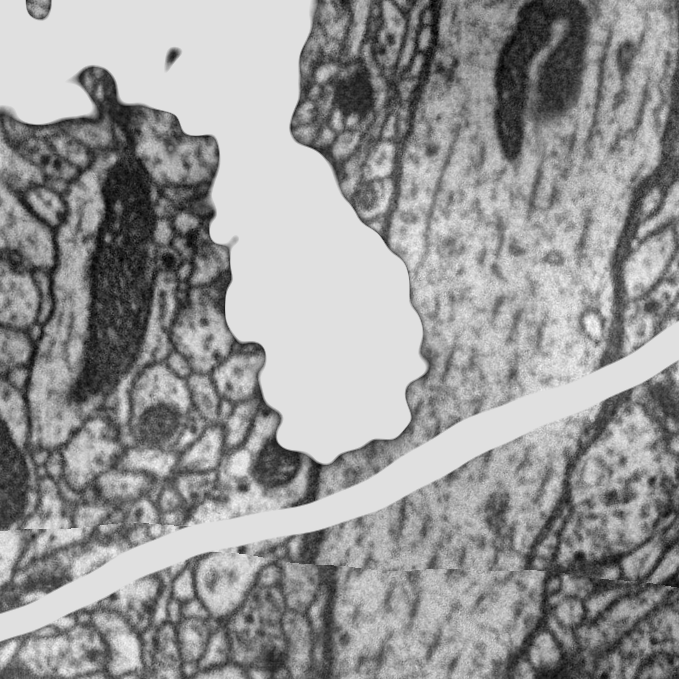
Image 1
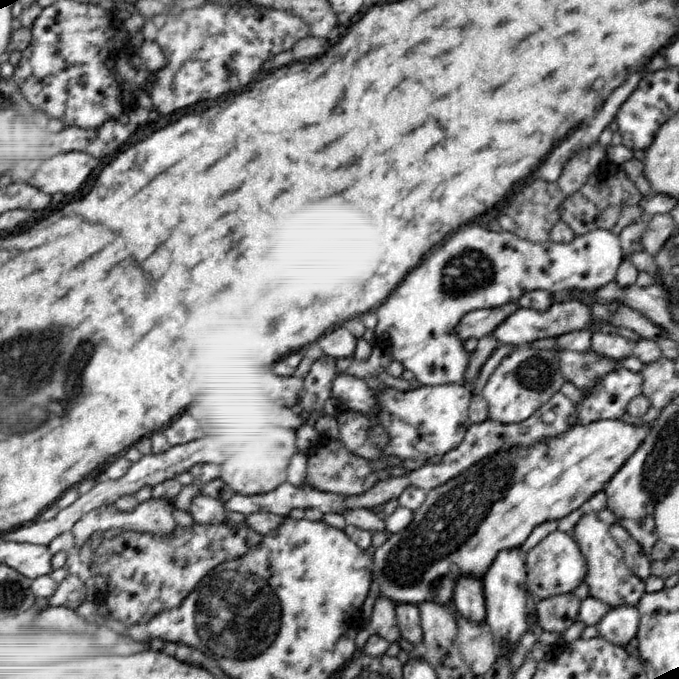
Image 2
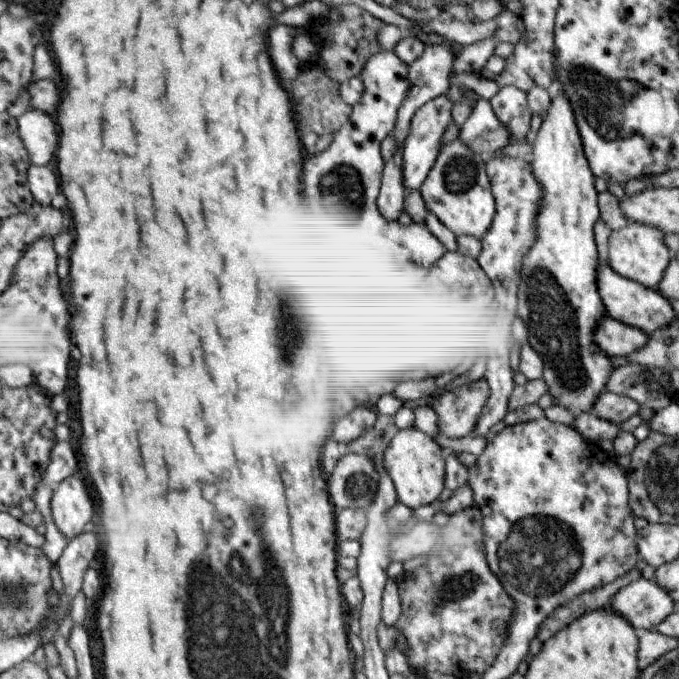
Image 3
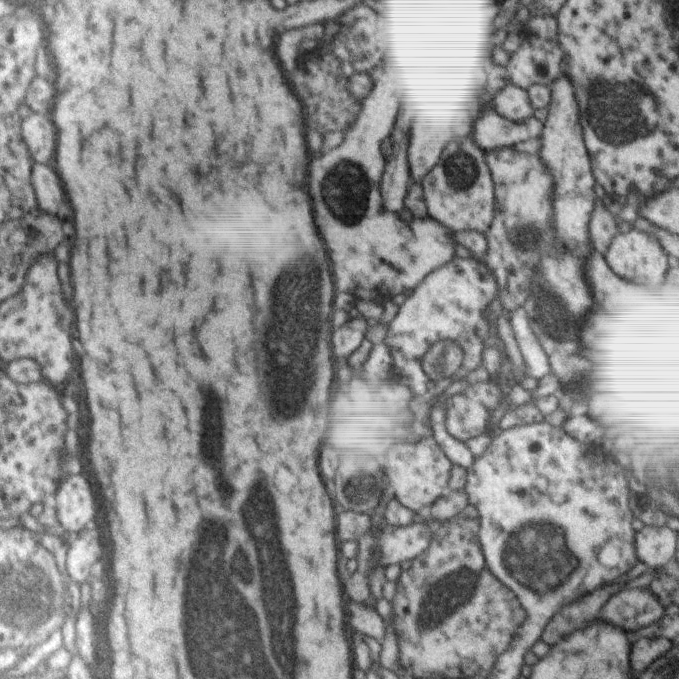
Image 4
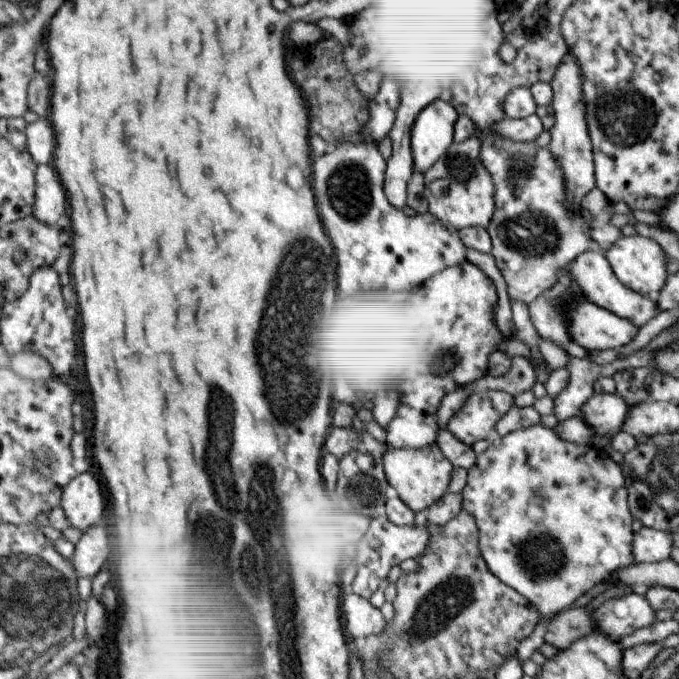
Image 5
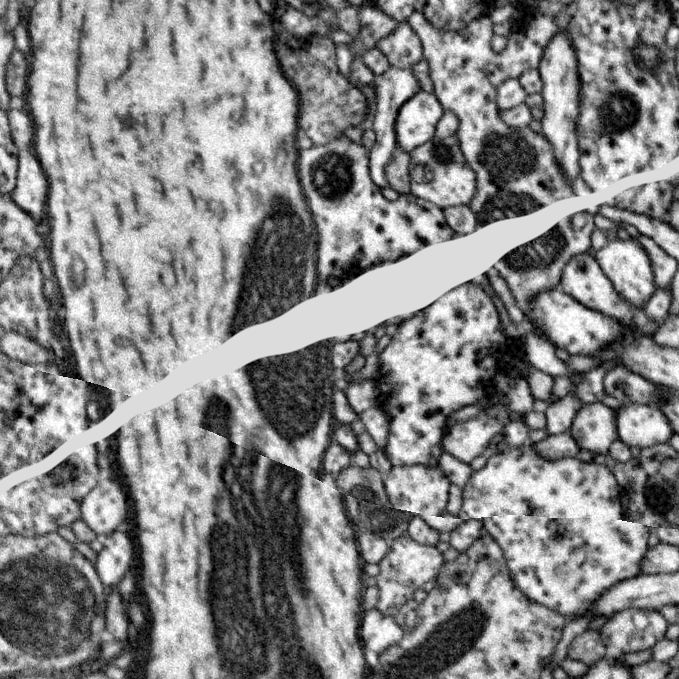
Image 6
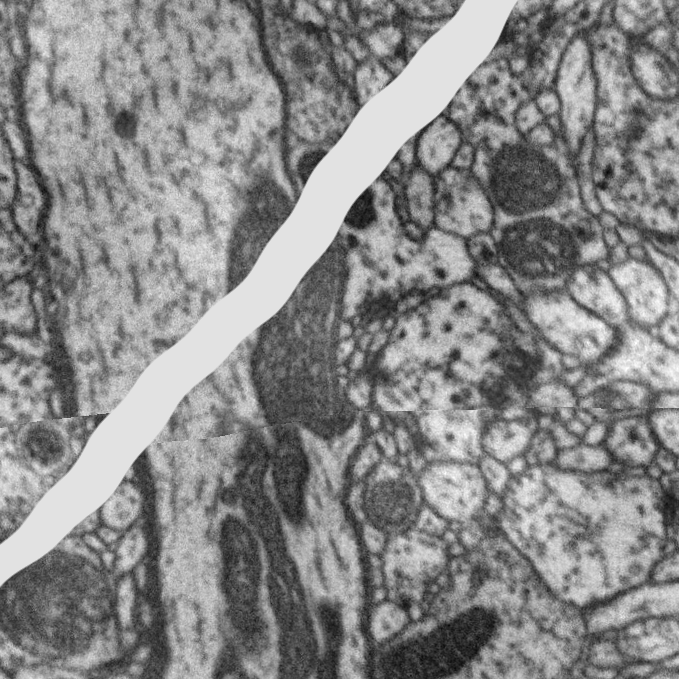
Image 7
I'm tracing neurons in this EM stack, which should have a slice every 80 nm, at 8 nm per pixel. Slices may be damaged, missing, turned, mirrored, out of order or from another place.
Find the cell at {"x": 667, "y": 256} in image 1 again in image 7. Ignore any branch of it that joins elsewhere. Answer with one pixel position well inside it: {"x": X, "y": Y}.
{"x": 125, "y": 507}

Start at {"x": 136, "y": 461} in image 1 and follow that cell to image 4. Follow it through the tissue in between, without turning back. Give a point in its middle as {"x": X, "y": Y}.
{"x": 491, "y": 132}

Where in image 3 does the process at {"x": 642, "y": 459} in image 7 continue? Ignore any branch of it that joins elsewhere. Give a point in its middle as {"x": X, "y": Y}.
{"x": 611, "y": 407}

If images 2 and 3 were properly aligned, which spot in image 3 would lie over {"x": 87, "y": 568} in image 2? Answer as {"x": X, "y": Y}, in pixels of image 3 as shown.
{"x": 429, "y": 668}

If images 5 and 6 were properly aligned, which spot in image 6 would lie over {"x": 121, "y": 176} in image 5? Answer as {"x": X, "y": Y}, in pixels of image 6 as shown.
{"x": 101, "y": 159}

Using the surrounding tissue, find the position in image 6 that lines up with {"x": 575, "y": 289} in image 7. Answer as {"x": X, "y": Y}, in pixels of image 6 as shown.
{"x": 566, "y": 280}

